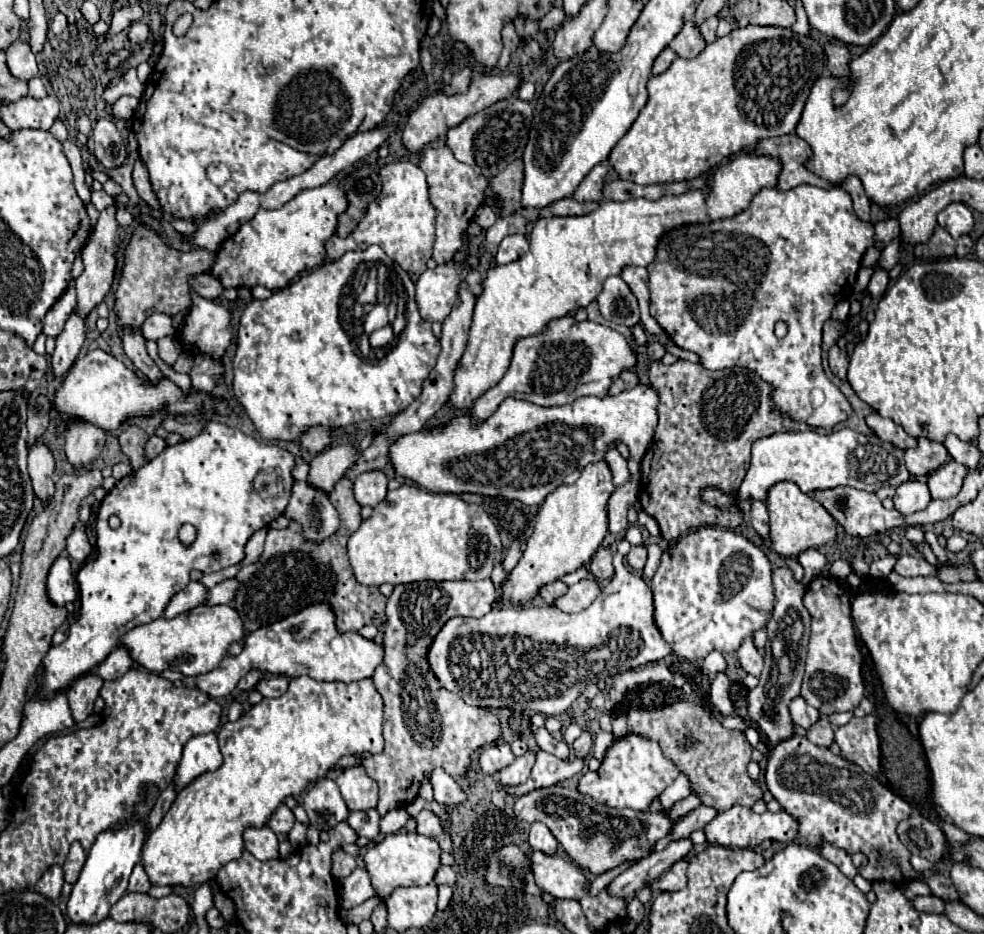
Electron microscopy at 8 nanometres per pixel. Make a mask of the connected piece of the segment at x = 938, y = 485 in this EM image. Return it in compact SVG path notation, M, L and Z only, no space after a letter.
M948 461L938 471L928 475L928 487L934 500L944 500L956 497L964 477L968 475L968 469L956 461Z

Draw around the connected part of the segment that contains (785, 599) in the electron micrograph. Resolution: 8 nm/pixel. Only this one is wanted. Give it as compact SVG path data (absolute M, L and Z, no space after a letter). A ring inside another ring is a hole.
M784 565L774 569L774 589L776 589L776 607L772 619L768 623L768 643L764 655L764 671L760 675L760 683L748 693L748 715L762 729L762 733L776 745L778 741L792 737L792 719L788 713L788 703L800 695L800 685L804 677L804 661L808 653L808 637L810 637L810 615L802 603L802 595L806 585L796 581L792 571ZM774 643L782 643L782 653L776 657L772 651Z

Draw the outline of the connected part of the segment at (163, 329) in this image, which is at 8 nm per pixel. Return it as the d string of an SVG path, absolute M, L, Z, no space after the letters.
M154 313L154 315L150 315L150 317L140 325L140 333L144 335L144 339L152 339L152 341L158 341L158 339L162 339L162 337L174 335L172 319L170 319L168 315Z

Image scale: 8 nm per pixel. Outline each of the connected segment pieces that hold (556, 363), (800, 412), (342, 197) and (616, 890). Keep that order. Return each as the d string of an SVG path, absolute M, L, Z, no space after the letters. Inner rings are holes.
M558 317L544 329L546 333L522 337L514 345L514 355L504 377L490 387L474 403L474 419L484 421L506 397L528 399L536 405L566 405L584 395L604 397L618 373L632 369L638 361L636 351L628 345L626 337L618 331L594 323L574 321L574 317Z
M800 185L800 187L794 187L790 191L782 191L782 189L760 189L748 209L744 209L742 213L730 217L730 219L718 219L718 221L712 221L712 223L706 223L706 225L700 225L700 223L694 223L694 225L682 225L678 229L672 229L668 233L664 233L658 241L658 247L656 247L656 257L654 261L648 265L648 275L650 275L650 281L648 281L648 287L650 287L650 307L652 307L652 317L658 321L658 325L670 335L670 339L682 347L682 349L688 349L688 351L694 351L698 357L700 357L700 363L710 369L710 371L718 371L718 369L726 369L726 367L732 367L732 365L740 365L740 367L746 367L754 373L758 373L764 381L772 383L776 387L776 391L772 393L772 399L774 399L774 405L788 413L792 419L798 419L802 423L808 423L810 427L822 427L822 429L832 429L834 425L838 425L840 421L848 419L848 415L852 413L852 407L848 403L848 399L840 393L840 389L836 385L832 385L828 381L828 377L824 375L824 369L822 369L822 325L824 321L830 319L832 315L832 309L838 301L842 299L848 299L850 293L852 293L852 287L856 283L856 273L858 273L858 263L864 255L864 251L874 243L874 229L872 229L872 223L864 223L860 221L856 215L854 215L854 209L852 209L852 197L842 189L842 187L830 187L830 189L820 189L820 187L814 187L814 185ZM776 321L786 321L788 323L788 335L778 339L774 335L774 323ZM814 389L822 389L824 391L824 399L812 399L812 391Z
M338 179L316 189L306 189L292 197L280 209L258 213L228 237L216 253L216 263L210 271L226 287L256 287L270 285L270 291L286 287L302 271L312 271L326 259L324 243L334 235L338 215L348 207L348 197Z
M690 839L672 841L664 851L654 851L646 859L634 863L626 871L622 871L616 879L612 879L606 887L606 891L612 897L626 897L632 899L640 887L646 887L654 879L658 879L662 873L666 873L676 861L680 861L686 853L690 853L694 843Z

